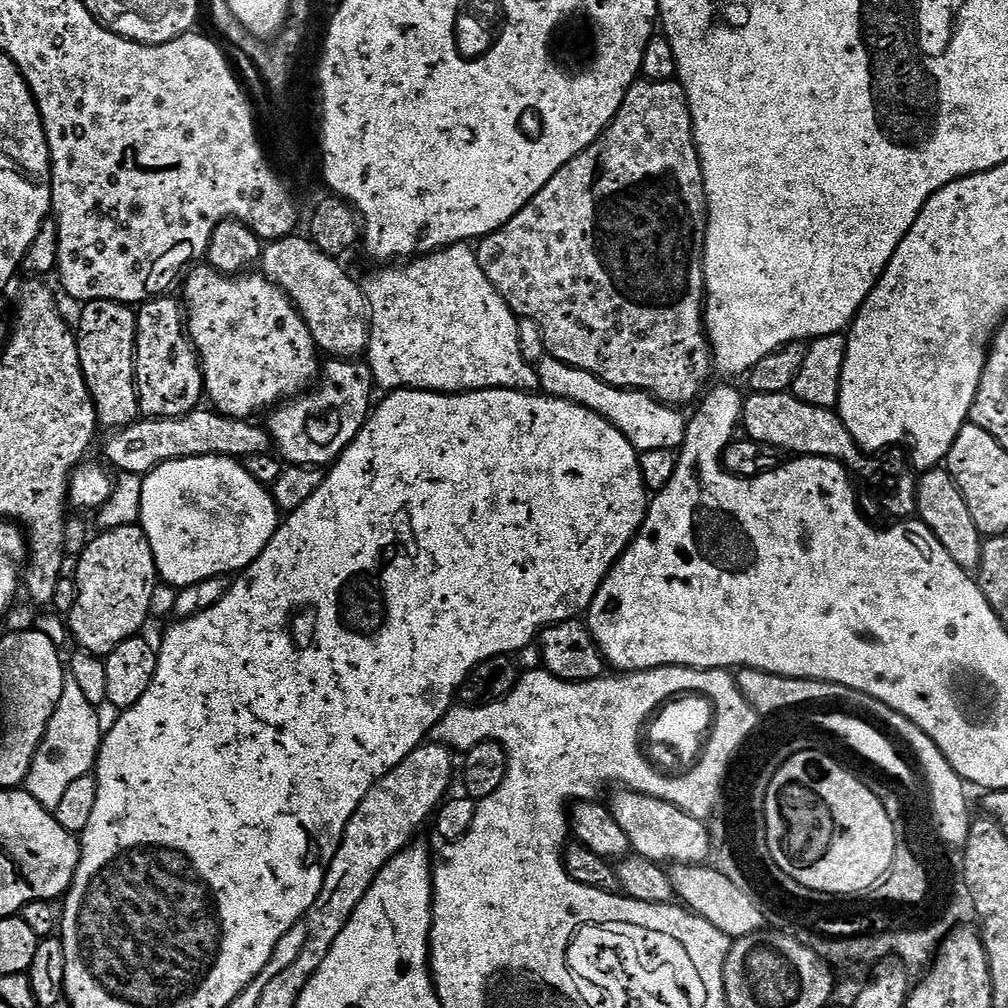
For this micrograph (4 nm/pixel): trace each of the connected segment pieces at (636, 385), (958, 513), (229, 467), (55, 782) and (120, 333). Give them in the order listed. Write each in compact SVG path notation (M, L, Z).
M641 78L630 86L608 129L589 148L582 150L582 154L566 162L566 166L562 166L562 170L558 170L558 174L554 174L554 178L550 178L550 182L546 182L546 186L542 186L542 190L538 190L538 194L534 194L534 198L530 198L530 202L526 202L526 206L522 206L522 210L518 210L518 214L506 222L506 226L479 241L474 251L482 266L482 274L490 278L494 290L498 290L498 294L508 303L510 311L516 313L520 320L538 322L547 355L558 358L572 368L586 370L615 388L647 392L661 404L684 406L680 404L691 405L705 391L709 383L708 375L714 372L712 346L704 330L704 239L707 225L704 175L692 133L688 95L676 80L654 82Z
M937 466L927 469L916 481L916 510L920 523L926 525L942 542L946 554L962 566L962 570L969 574L975 573L980 566L984 540L978 526L974 526L974 518L970 518L970 506L966 506L966 498L962 498L962 490L954 482L947 467Z
M199 456L198 458L182 458L174 462L166 462L143 477L143 481L142 510L140 511L139 525L143 528L146 538L150 542L150 550L154 554L154 562L156 563L157 577L163 583L170 584L177 590L186 586L194 586L194 582L206 582L206 578L214 578L215 576L231 577L233 574L243 572L245 568L249 568L260 557L262 550L270 542L270 538L276 533L276 529L282 523L282 513L277 508L271 491L265 485L258 483L244 469L244 465L239 459L231 456Z
M71 674L65 675L62 686L62 698L58 698L58 706L48 723L46 734L34 754L34 762L30 766L30 774L26 781L29 792L43 808L55 810L62 796L72 782L89 775L95 769L96 758L100 755L102 727L97 705L92 704L82 694L78 682L74 682Z
M90 300L81 308L80 328L75 329L78 358L96 407L96 419L101 429L125 428L141 415L136 393L136 312L113 300Z

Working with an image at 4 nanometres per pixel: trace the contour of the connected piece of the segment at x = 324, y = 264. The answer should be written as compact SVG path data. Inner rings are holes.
M300 234L284 236L282 239L269 241L261 251L260 267L262 274L268 280L274 282L283 292L290 297L292 303L296 305L315 340L319 351L328 352L334 358L360 358L368 350L368 333L370 331L370 316L368 301L364 294L364 289L350 273L346 272L339 259L328 256L325 252L320 252L312 244L309 237L300 237Z

